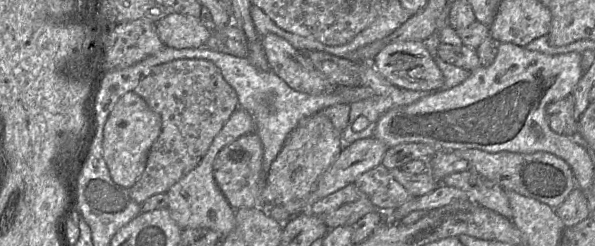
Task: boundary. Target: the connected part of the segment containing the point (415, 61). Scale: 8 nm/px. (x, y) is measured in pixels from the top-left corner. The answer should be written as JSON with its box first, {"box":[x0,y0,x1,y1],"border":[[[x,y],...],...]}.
{"box":[372,41,444,91],"border":[[[422,41],[393,42],[372,60],[377,71],[391,84],[413,91],[439,89],[444,76]]]}

